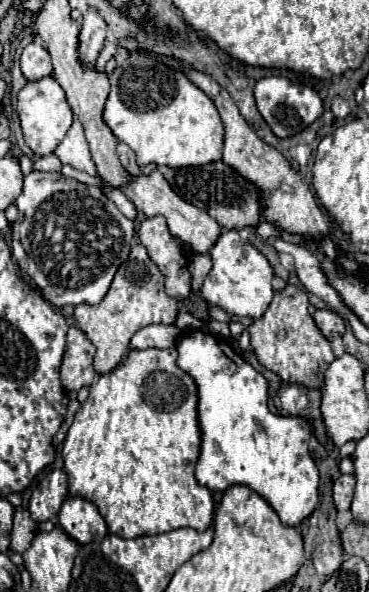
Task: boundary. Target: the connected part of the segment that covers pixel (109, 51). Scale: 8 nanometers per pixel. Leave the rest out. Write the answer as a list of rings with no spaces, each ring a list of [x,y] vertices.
[[[105,42],[105,46],[103,46],[103,52],[101,52],[101,56],[99,56],[99,60],[97,60],[97,72],[103,72],[105,70],[105,64],[107,64],[107,60],[111,60],[113,56],[115,56],[115,52],[117,52],[117,48],[115,48],[115,44],[113,42]]]

